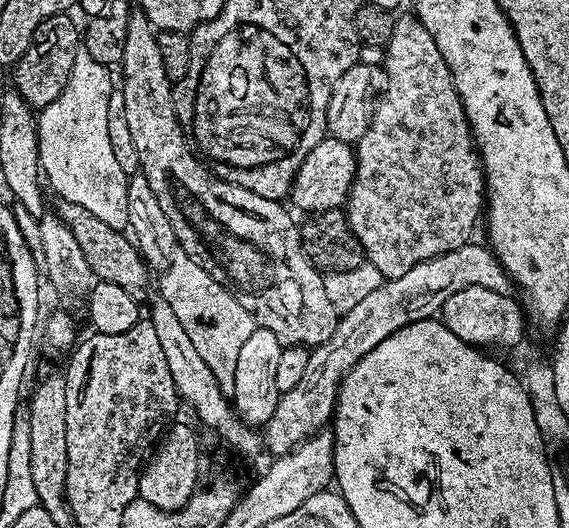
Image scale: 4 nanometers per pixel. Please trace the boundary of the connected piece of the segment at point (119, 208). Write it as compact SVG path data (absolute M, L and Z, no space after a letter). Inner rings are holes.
M78 50L75 66L71 66L71 78L67 86L63 86L63 94L40 109L36 117L38 162L44 183L61 192L61 200L75 202L77 206L91 210L91 214L107 222L107 226L125 230L129 228L129 176L119 162L115 162L111 138L107 134L107 102L115 91L109 72L110 69L95 62L91 54Z

